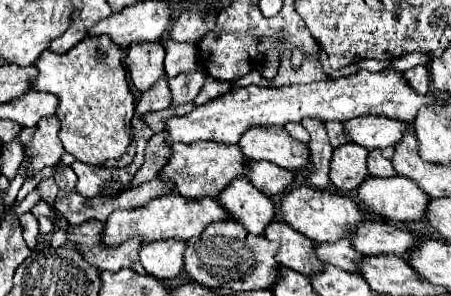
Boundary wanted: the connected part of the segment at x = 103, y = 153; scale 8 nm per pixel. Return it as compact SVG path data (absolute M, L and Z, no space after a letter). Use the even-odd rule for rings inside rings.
M85 38L73 50L69 50L69 54L55 54L47 50L45 54L41 54L35 66L39 68L39 76L33 82L33 88L41 92L51 92L59 98L59 106L57 106L57 118L61 120L59 138L69 154L93 166L101 166L107 160L119 160L123 154L127 154L131 146L131 118L135 112L135 96L127 82L127 70L123 66L121 48L113 46L109 38ZM99 44L103 44L103 48L107 50L105 58L97 58Z

